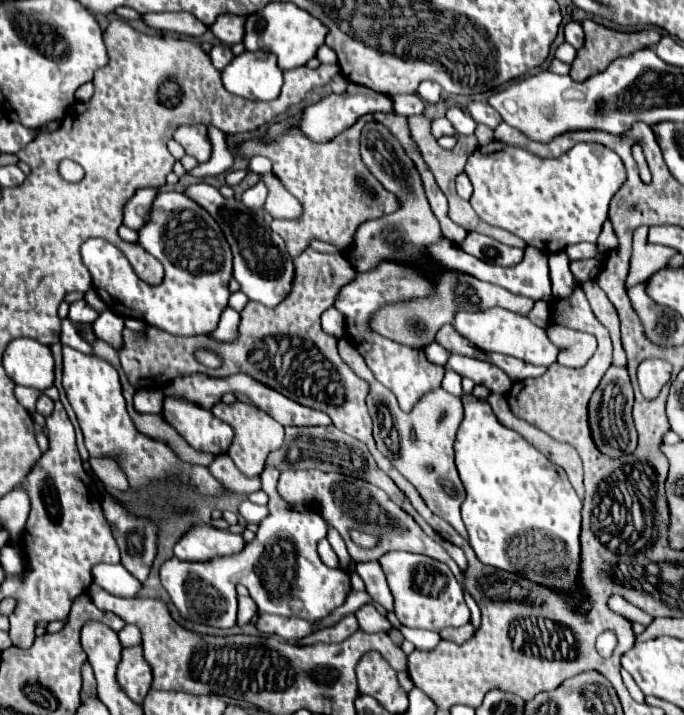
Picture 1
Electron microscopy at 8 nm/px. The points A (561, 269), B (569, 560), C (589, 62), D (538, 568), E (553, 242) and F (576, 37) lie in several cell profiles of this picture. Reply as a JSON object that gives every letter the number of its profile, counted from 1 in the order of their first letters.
{"A":1,"B":2,"C":3,"D":2,"E":4,"F":5}

